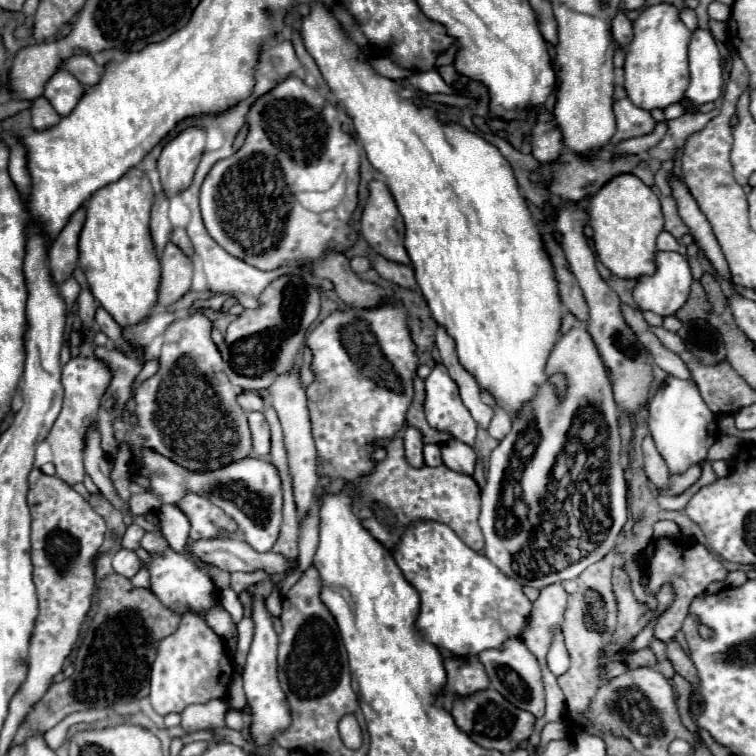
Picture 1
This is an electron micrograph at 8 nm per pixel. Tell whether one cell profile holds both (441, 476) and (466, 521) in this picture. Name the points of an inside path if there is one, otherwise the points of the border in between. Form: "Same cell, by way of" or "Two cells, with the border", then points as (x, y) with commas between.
Same cell, by way of (457, 498)

